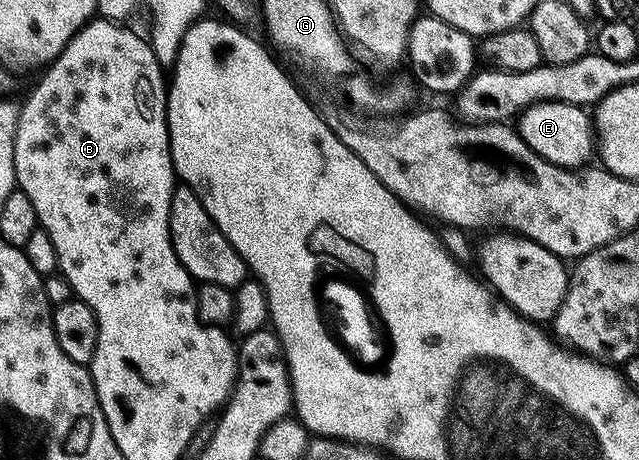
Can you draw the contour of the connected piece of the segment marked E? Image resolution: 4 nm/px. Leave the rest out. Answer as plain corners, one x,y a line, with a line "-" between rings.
536,102
520,111
518,131
529,148
550,164
580,168
588,162
587,158
594,154
594,122
583,106
565,102

